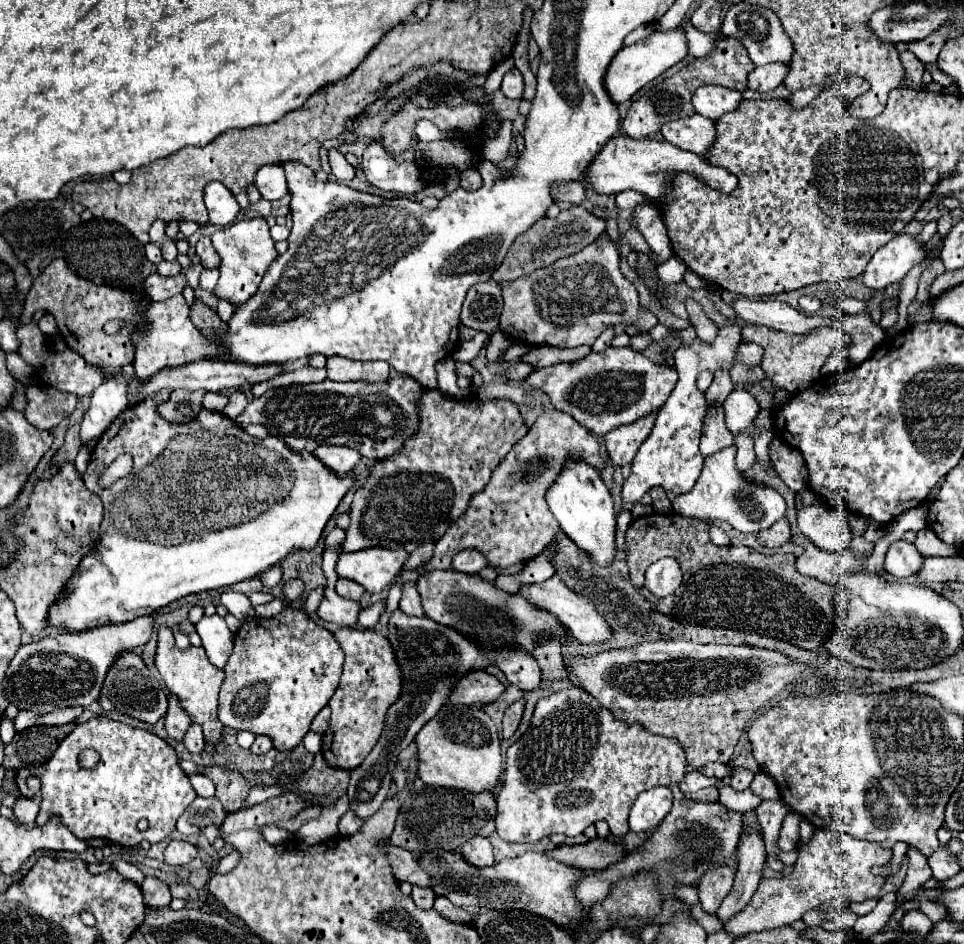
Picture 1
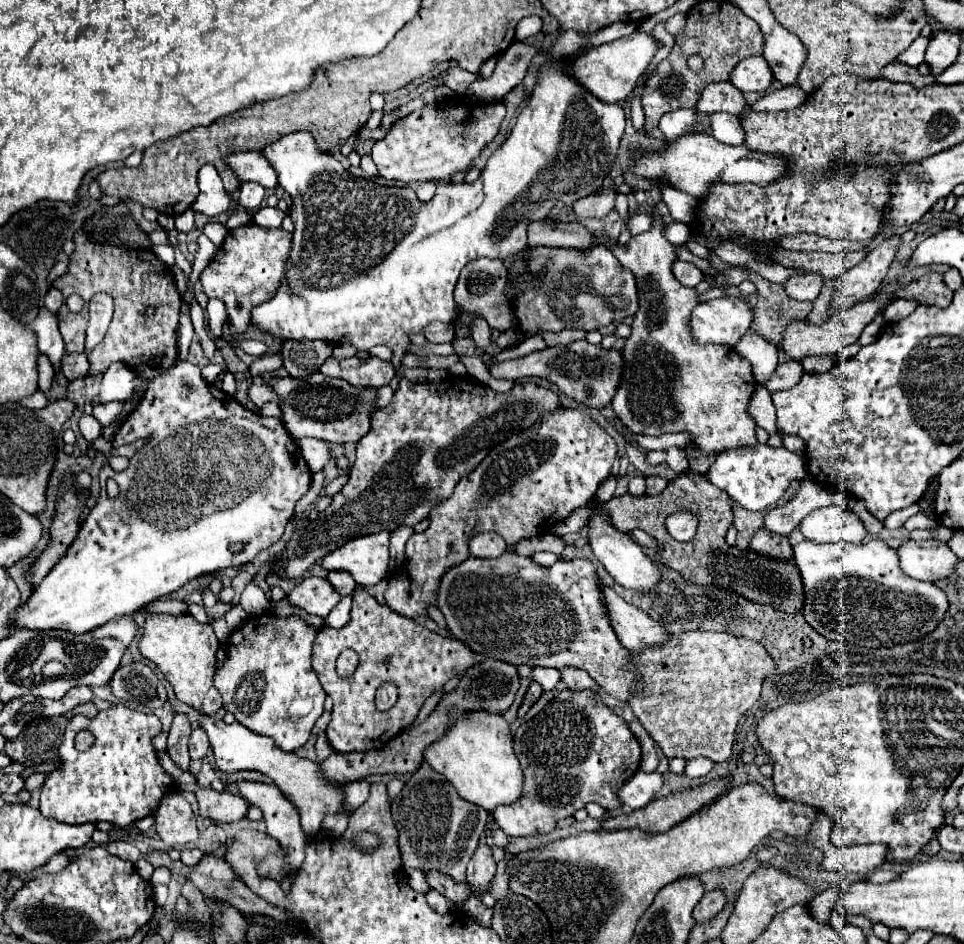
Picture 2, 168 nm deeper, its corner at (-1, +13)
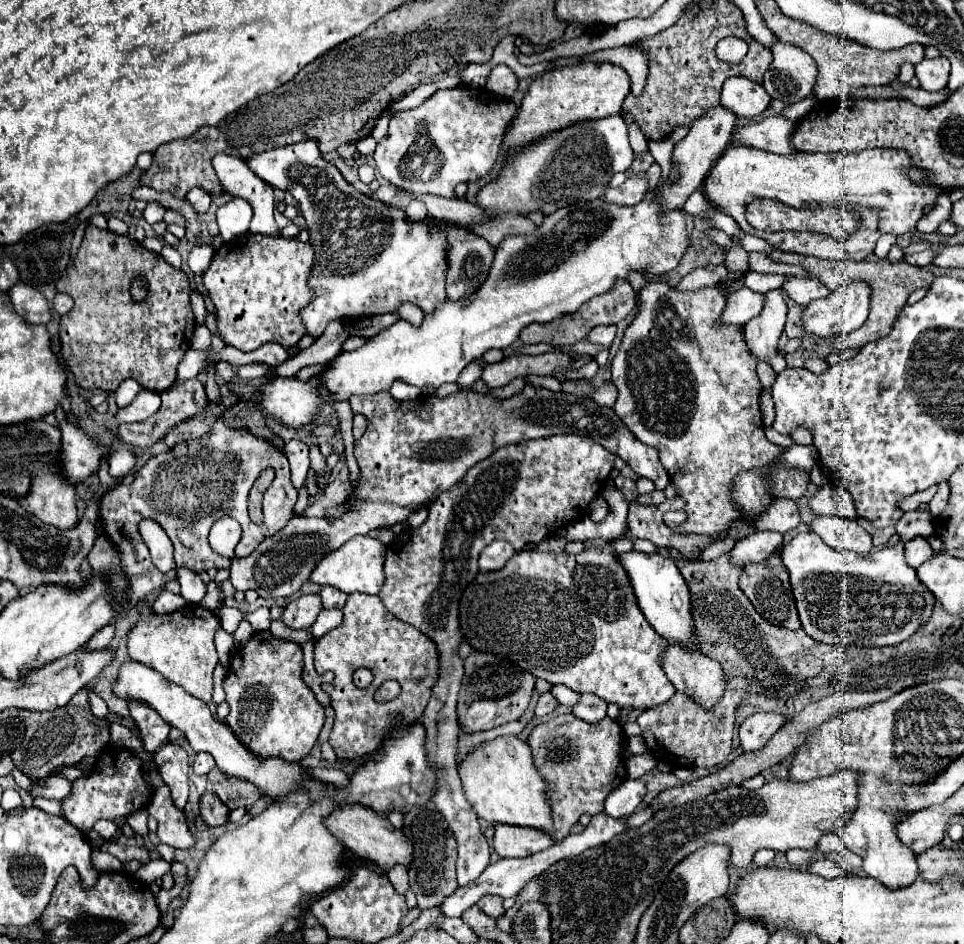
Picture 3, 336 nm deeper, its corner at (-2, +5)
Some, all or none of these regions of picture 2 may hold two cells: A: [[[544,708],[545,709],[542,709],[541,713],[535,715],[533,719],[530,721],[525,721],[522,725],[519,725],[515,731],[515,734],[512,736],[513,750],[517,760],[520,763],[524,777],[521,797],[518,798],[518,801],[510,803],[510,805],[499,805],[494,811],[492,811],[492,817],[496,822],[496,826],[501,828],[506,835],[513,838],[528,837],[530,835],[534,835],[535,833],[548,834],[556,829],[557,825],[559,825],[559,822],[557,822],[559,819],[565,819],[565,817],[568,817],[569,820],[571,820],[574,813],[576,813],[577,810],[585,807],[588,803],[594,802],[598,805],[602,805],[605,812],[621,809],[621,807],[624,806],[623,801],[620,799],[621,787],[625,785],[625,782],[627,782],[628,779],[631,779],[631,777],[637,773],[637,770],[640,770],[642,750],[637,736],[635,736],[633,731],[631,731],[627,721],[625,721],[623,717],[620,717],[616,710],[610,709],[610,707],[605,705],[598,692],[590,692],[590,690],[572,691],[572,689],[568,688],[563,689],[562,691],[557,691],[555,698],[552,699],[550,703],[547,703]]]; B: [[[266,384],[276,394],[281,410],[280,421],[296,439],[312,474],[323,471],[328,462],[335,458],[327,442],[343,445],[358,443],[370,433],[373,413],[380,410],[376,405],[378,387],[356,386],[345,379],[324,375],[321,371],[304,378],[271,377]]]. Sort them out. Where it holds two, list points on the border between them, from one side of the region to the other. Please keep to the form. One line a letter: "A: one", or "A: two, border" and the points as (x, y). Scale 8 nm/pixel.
A: one
B: two, border (296, 440), (304, 436), (311, 436), (327, 441)

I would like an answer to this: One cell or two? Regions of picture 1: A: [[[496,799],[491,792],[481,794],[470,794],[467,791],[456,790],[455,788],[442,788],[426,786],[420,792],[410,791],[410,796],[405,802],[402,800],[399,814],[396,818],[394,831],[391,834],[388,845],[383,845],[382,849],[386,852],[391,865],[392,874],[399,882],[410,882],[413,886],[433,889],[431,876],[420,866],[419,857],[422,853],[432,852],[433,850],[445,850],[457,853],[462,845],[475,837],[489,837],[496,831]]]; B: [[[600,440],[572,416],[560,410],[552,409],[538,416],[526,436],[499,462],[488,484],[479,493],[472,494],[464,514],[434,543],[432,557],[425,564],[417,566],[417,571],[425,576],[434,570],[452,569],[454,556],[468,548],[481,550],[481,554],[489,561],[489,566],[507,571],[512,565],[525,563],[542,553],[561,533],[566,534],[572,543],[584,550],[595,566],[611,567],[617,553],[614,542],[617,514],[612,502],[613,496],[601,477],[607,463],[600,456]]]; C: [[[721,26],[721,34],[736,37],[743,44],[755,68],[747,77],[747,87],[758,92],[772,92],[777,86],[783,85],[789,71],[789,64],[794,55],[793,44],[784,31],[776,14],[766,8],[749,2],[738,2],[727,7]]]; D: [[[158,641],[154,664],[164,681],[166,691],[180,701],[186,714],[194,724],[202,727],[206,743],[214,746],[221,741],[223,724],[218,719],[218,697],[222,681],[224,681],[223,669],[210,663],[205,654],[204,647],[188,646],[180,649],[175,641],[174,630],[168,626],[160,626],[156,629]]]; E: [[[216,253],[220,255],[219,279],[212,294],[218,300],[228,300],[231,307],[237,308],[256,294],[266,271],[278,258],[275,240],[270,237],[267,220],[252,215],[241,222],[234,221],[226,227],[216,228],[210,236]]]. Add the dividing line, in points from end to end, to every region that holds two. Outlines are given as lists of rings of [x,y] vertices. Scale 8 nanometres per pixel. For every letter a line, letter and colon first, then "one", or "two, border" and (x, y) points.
A: two, border (390, 843), (412, 851), (418, 857)
B: two, border (600, 475), (585, 461), (570, 459), (545, 491), (544, 497), (548, 509), (563, 532)
C: two, border (755, 65), (772, 62), (781, 62), (788, 65)
D: one
E: one

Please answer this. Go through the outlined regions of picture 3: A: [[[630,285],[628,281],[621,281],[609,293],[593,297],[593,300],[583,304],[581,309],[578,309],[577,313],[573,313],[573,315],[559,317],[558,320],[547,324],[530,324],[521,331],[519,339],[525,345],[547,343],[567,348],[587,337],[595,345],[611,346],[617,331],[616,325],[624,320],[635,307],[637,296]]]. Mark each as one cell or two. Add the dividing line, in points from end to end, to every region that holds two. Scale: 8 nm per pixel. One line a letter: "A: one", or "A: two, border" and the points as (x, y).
A: two, border (615, 326), (612, 323), (601, 324), (596, 326), (587, 336)

